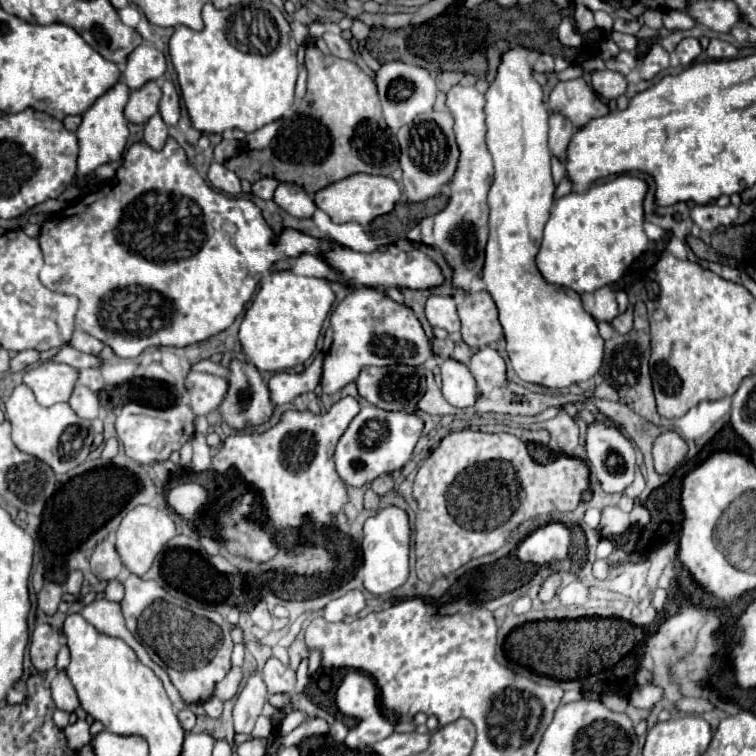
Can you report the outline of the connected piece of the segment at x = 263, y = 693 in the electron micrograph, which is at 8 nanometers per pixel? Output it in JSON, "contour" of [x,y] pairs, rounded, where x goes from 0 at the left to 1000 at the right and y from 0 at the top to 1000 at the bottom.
{"contour":[[[337,889],[337,892],[332,892],[329,902],[316,915],[313,929],[311,929],[311,939],[308,939],[311,970],[333,970],[337,952],[345,947],[351,926],[353,926],[353,910],[351,910],[345,894]]]}

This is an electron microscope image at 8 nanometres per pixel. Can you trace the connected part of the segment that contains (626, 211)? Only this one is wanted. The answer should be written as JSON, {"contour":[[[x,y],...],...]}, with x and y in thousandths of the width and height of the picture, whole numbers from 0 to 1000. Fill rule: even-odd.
{"contour":[[[821,230],[811,235],[808,241],[792,241],[782,246],[776,254],[763,257],[753,254],[742,265],[734,267],[729,278],[729,288],[721,296],[718,320],[710,336],[710,354],[721,373],[737,376],[745,381],[755,381],[763,389],[771,386],[787,386],[790,381],[798,381],[803,376],[816,373],[824,360],[832,354],[832,349],[853,333],[856,328],[856,312],[851,310],[851,262],[856,254],[856,243],[848,235]]]}

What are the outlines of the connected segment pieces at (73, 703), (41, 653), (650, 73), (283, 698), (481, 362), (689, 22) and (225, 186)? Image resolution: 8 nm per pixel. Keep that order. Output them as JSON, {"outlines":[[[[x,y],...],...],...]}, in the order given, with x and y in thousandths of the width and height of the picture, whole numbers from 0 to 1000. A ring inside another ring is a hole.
{"outlines":[[[[75,889],[75,894],[67,899],[67,918],[70,918],[70,926],[78,939],[99,942],[104,937],[102,915],[86,889]]],[[[65,825],[46,828],[41,839],[38,865],[44,881],[52,889],[65,889],[67,884],[73,884],[73,870],[78,865],[78,857],[81,857],[81,839],[73,831],[67,831]]],[[[866,56],[858,63],[856,74],[848,79],[845,98],[848,98],[851,106],[861,106],[864,101],[869,101],[880,90],[885,90],[885,69],[872,56]]],[[[358,918],[356,929],[358,929],[361,937],[366,937],[369,942],[377,942],[377,944],[390,939],[390,934],[385,931],[385,921],[382,918]]],[[[636,460],[620,479],[620,489],[631,503],[634,519],[647,519],[671,505],[671,484],[655,460]]],[[[882,13],[877,19],[877,37],[882,37],[882,40],[909,40],[917,34],[919,34],[919,26],[909,16]]],[[[279,214],[274,233],[276,233],[276,241],[279,241],[287,251],[292,251],[292,254],[298,254],[298,257],[316,257],[316,254],[319,254],[319,241],[316,241],[313,230],[306,228],[306,225],[300,225],[300,222],[298,222],[295,217],[290,217],[290,214]]]]}

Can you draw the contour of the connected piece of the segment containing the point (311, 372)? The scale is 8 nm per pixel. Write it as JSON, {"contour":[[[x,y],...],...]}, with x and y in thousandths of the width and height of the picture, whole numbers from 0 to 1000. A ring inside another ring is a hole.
{"contour":[[[427,466],[421,467],[401,495],[390,495],[390,492],[361,495],[353,505],[356,519],[358,519],[358,532],[382,534],[390,524],[409,516],[415,517],[425,503],[429,471]]]}

